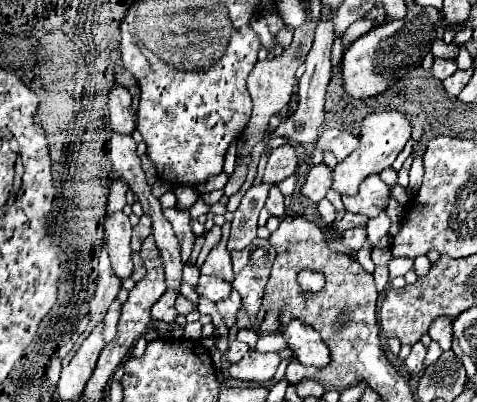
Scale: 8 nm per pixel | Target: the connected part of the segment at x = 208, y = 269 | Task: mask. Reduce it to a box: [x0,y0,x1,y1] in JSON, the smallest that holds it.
[200,222,234,282]

